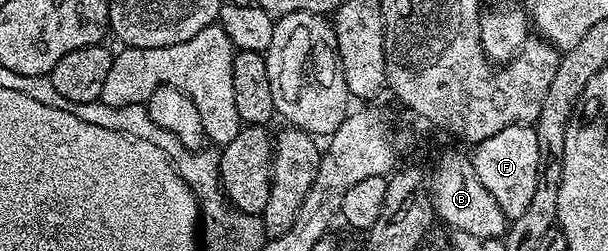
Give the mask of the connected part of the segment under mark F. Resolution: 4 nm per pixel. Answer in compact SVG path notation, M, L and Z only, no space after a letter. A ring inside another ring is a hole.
M515 124L504 128L500 132L496 132L496 136L488 136L488 140L477 143L473 147L472 161L476 168L476 176L480 176L480 184L484 184L484 188L488 188L488 192L492 192L496 204L500 204L500 212L504 212L507 219L513 219L518 216L531 203L532 194L536 187L537 161L539 153L536 146L536 132L533 125Z

